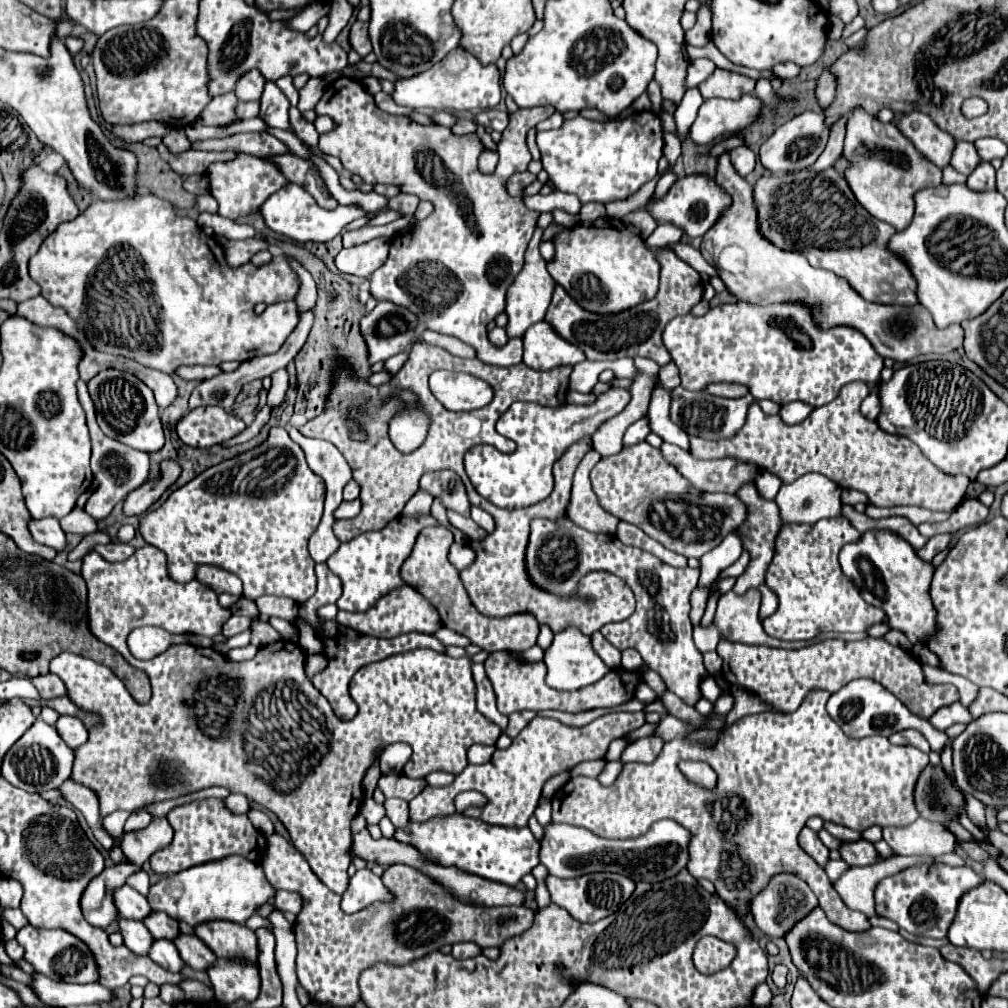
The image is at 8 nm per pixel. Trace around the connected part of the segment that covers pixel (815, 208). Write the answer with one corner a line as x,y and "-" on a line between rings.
832,167
822,173
800,171
792,177
762,177
754,187
754,199
762,233
778,247
800,251
814,267
844,277
866,301
906,307
918,303
910,267
888,249
896,229
866,213
846,179

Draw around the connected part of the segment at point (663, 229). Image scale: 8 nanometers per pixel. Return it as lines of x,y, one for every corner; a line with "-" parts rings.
658,225
656,231
646,239
646,243
654,247
664,247
678,243
680,239
682,239
682,231
678,231
674,225

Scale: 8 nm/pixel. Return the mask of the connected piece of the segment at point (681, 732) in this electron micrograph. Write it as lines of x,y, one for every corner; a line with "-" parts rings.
664,715
656,729
656,735
662,735
664,741
670,741
674,737
684,737
688,731
690,731
690,727
686,723
682,723
680,719
674,719
670,715

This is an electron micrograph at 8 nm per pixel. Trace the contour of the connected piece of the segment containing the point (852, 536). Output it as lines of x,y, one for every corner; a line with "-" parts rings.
844,517
822,519
814,525
782,527
776,537
776,551
766,573
766,583
778,595
780,609
762,621
762,627
772,637
784,641
812,639
822,631
866,631
886,619
882,609
868,605
858,589
842,575
838,553
846,543
860,541
862,533

